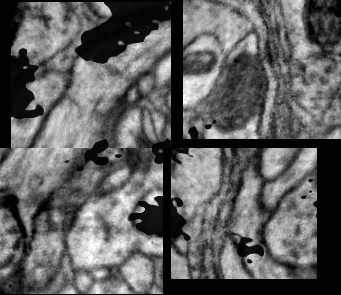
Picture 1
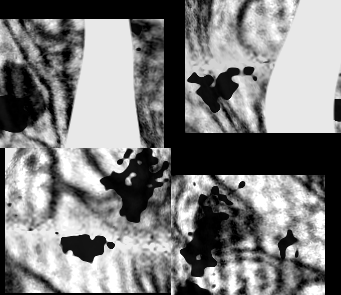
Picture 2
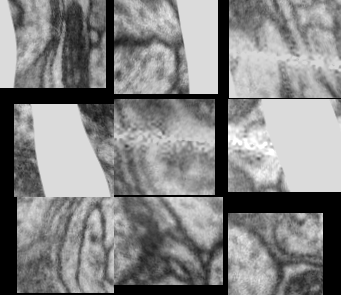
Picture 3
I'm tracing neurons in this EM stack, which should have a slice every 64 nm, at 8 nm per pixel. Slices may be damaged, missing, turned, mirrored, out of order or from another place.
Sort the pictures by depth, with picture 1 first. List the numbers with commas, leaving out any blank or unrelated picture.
1, 2, 3

